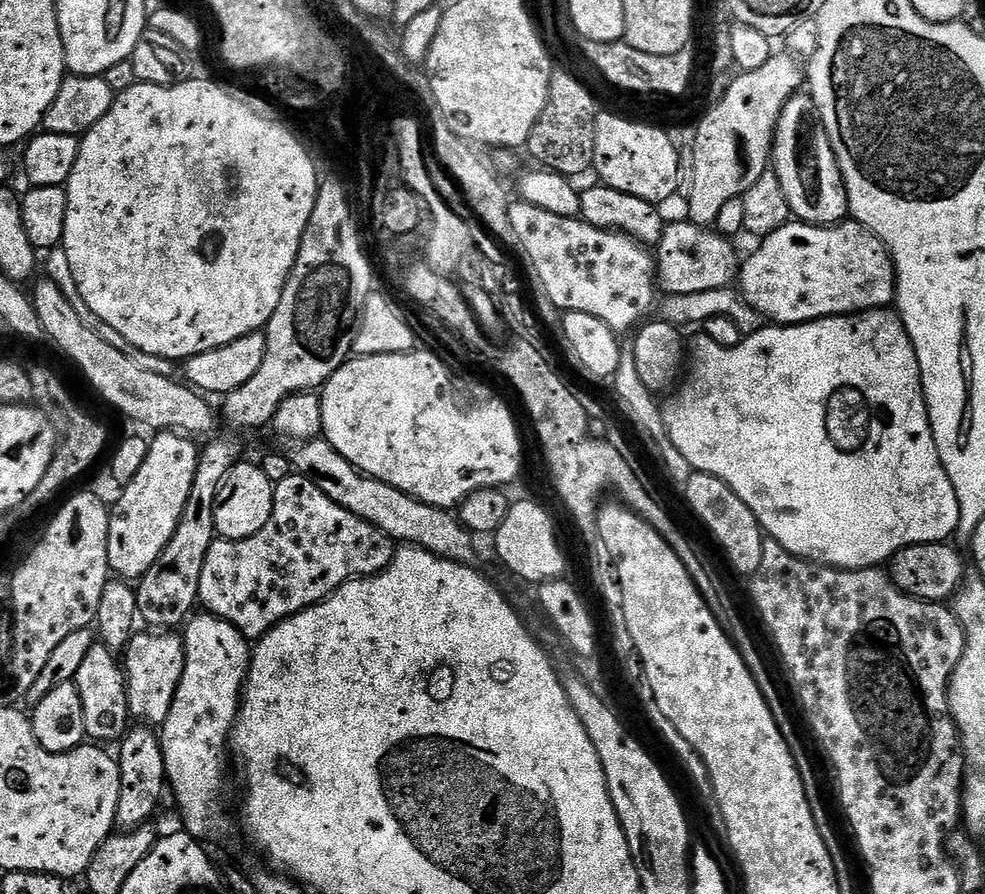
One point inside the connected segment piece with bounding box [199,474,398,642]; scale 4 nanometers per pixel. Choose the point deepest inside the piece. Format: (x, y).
(311, 547)

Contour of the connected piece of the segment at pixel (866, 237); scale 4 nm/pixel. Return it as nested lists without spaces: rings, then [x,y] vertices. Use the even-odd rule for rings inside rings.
[[[789,222],[786,226],[774,230],[774,234],[763,237],[757,244],[760,245],[757,246],[756,253],[754,253],[745,264],[743,261],[742,267],[739,269],[738,288],[744,299],[750,302],[750,306],[754,306],[754,310],[758,310],[769,321],[775,322],[777,325],[805,324],[811,320],[821,320],[827,316],[850,316],[857,312],[868,312],[871,308],[886,308],[895,301],[896,267],[892,265],[892,253],[889,252],[886,245],[884,245],[874,233],[868,231],[863,224],[841,222],[831,226],[821,226],[819,224]]]

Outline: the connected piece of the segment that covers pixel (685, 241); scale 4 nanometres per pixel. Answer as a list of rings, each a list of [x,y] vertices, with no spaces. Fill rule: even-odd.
[[[687,218],[665,223],[664,233],[658,245],[658,288],[661,293],[669,292],[672,298],[702,294],[702,290],[718,290],[727,288],[733,283],[738,272],[736,252],[732,249],[733,241],[729,237],[721,236],[712,228],[703,228],[692,223]]]

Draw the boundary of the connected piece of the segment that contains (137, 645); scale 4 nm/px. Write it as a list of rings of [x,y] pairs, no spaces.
[[[156,630],[151,634],[153,636],[133,635],[126,649],[128,664],[124,668],[124,678],[128,682],[128,715],[144,726],[162,726],[170,714],[178,682],[182,682],[184,642],[168,630]]]

